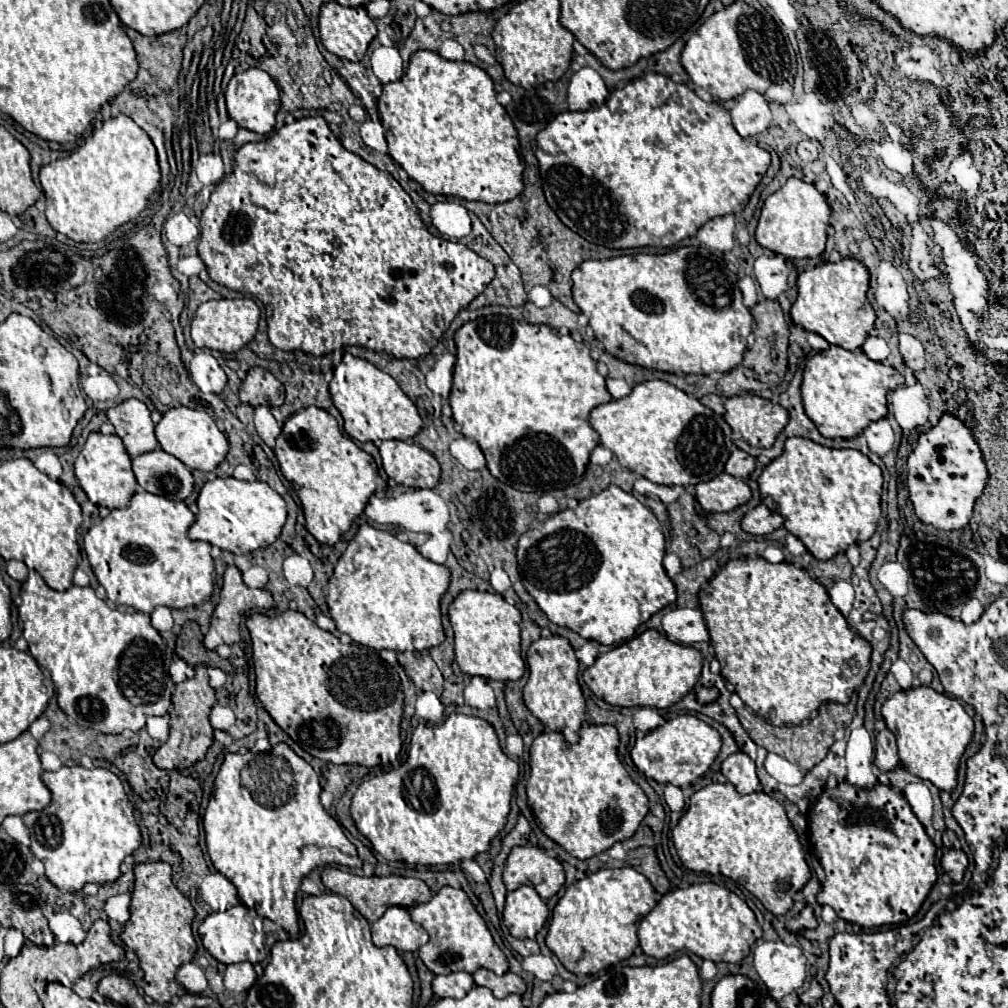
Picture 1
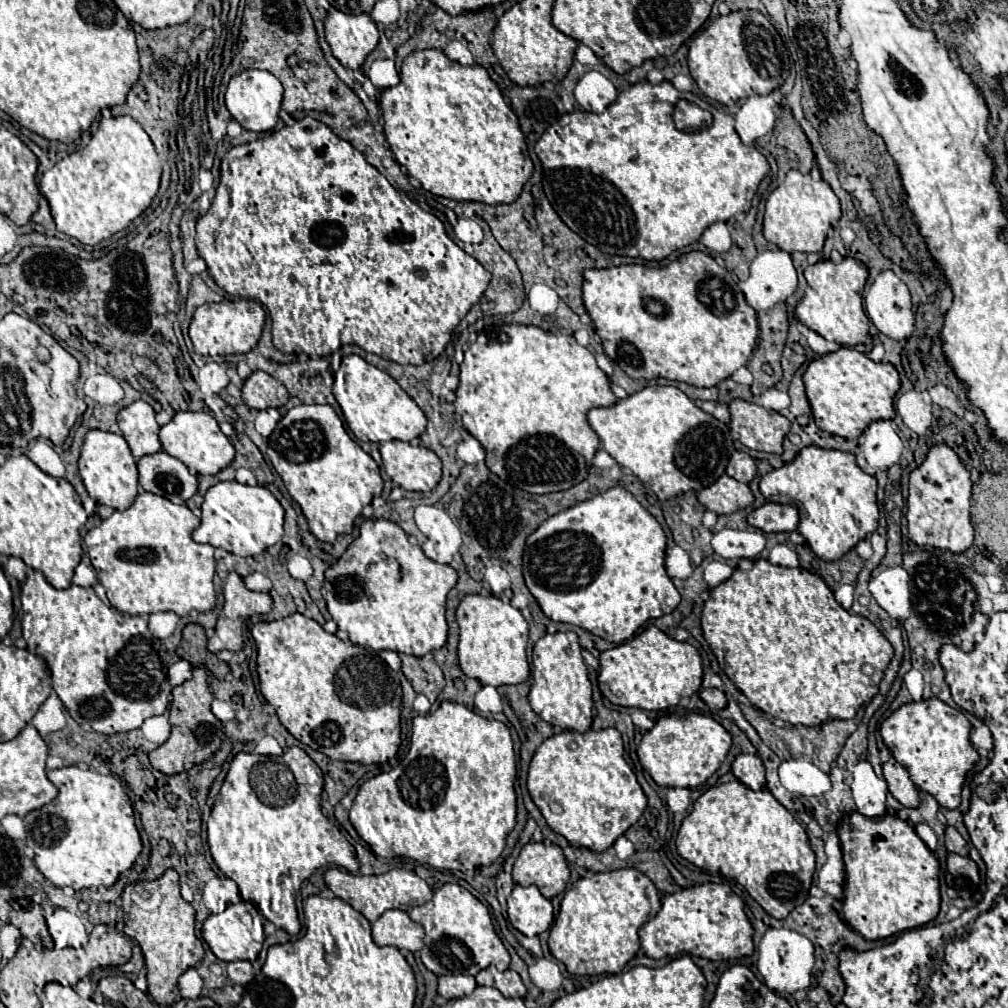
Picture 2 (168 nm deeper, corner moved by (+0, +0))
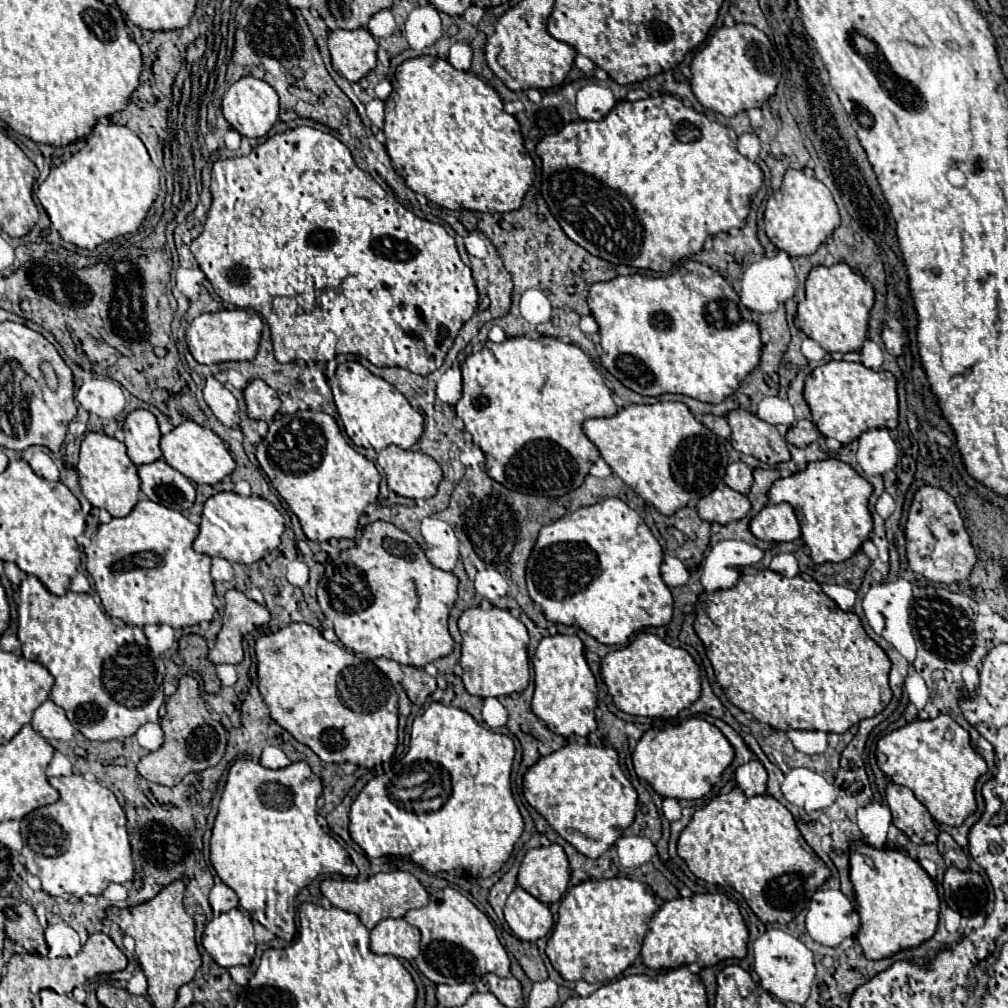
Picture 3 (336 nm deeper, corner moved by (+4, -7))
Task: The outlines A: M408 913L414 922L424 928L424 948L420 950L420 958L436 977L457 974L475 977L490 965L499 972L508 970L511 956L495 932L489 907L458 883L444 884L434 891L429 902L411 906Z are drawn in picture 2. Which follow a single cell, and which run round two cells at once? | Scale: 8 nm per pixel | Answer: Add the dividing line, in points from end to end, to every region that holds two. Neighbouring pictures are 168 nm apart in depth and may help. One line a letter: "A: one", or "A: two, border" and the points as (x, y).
A: one

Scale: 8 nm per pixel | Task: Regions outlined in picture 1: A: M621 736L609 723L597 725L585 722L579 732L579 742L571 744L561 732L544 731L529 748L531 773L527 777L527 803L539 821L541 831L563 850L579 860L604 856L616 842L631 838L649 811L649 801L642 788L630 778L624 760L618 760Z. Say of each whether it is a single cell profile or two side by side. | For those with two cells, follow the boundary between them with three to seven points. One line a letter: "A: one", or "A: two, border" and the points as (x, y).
A: one

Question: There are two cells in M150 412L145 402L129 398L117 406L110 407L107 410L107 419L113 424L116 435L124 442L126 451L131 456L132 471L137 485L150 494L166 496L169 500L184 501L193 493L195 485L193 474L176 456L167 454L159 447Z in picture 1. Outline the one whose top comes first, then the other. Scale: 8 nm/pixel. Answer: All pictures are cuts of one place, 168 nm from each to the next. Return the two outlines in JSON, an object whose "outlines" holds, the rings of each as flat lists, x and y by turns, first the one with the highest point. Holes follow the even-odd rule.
{"outlines":[[[136,398,126,399,107,410,107,419,116,429,116,435,124,442,131,459,159,448,150,412,145,402]],[[162,447,140,454,131,462,137,485,143,491,175,501,184,501,193,493,195,480,191,470]]]}

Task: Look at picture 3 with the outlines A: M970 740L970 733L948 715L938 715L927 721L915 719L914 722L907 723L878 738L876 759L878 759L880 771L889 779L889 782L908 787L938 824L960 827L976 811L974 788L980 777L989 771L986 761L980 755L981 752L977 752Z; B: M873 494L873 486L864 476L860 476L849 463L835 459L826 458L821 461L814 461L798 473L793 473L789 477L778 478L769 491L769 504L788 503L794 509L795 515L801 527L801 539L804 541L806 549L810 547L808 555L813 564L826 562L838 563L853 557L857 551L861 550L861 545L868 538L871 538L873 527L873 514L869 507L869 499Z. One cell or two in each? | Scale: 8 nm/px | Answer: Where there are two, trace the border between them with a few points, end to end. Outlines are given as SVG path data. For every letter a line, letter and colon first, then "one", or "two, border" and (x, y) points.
A: one
B: one

